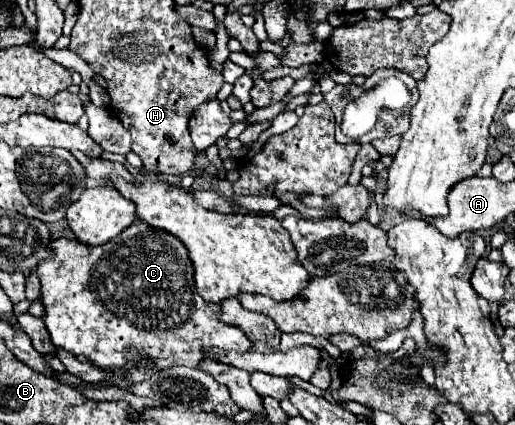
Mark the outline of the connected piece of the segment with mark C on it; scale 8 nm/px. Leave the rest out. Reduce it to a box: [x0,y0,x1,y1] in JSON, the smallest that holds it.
[36,220,252,384]

